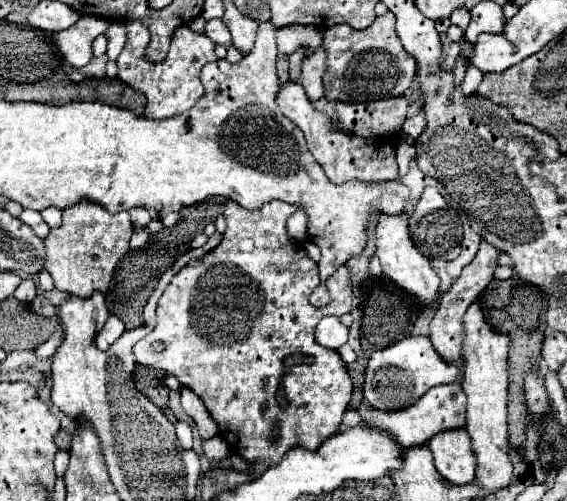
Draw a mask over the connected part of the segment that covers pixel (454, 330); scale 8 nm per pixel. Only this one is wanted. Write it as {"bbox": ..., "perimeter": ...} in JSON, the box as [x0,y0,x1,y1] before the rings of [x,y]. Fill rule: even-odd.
{"bbox":[431,241,499,375],"perimeter":[[[481,241],[479,253],[475,255],[475,259],[463,269],[463,273],[455,279],[455,283],[451,285],[451,289],[443,295],[441,305],[431,321],[431,343],[437,349],[437,353],[441,353],[441,357],[445,357],[445,361],[449,361],[451,365],[459,365],[461,375],[465,371],[465,359],[463,359],[463,341],[465,341],[465,331],[463,331],[463,315],[467,311],[467,307],[479,297],[479,293],[489,285],[489,281],[493,279],[493,271],[497,267],[497,255],[499,251],[493,245],[487,245],[485,241]]]}

